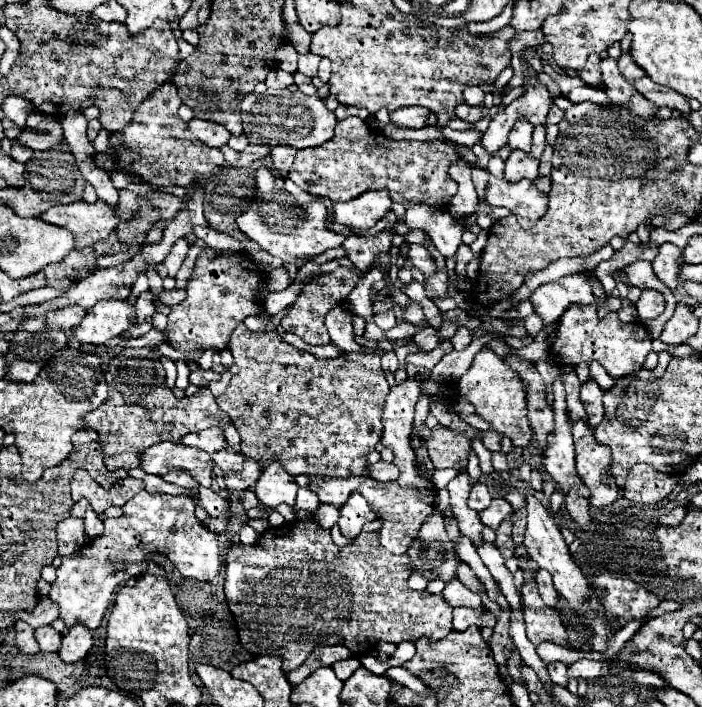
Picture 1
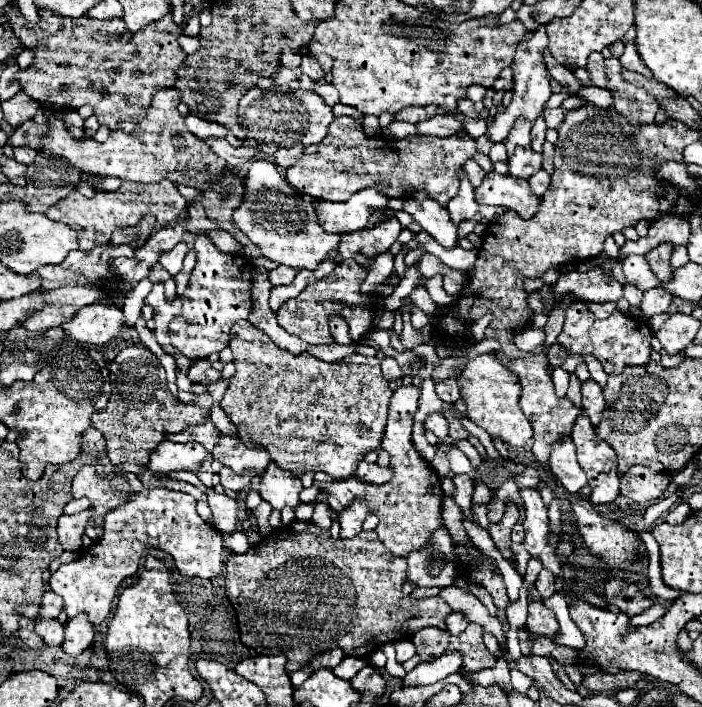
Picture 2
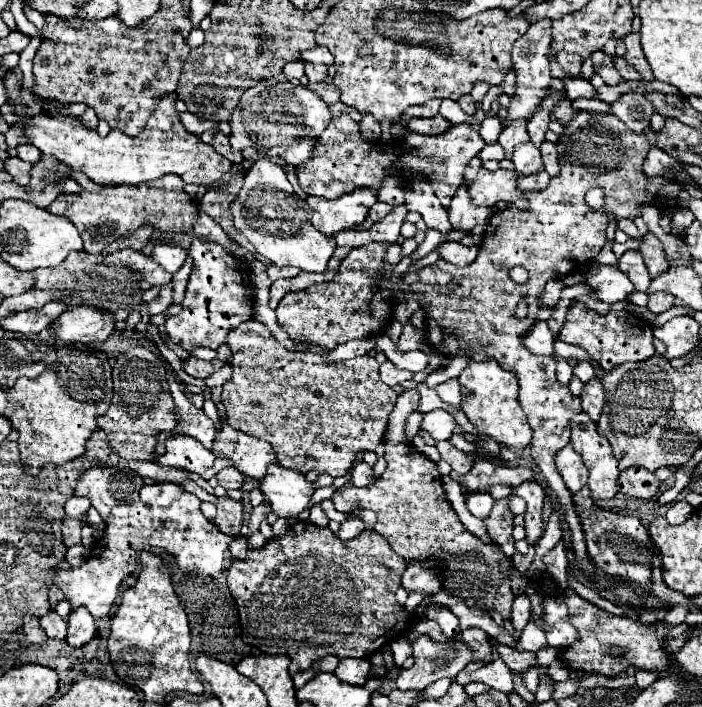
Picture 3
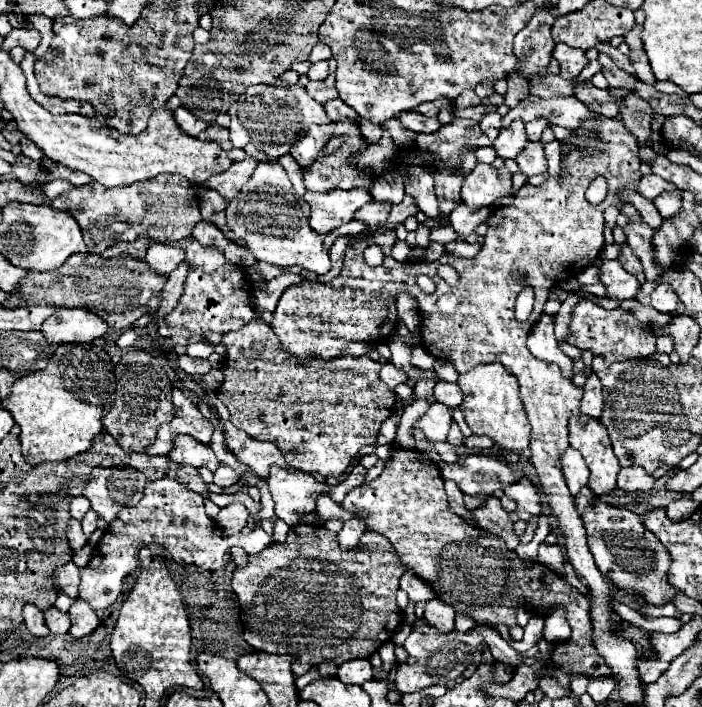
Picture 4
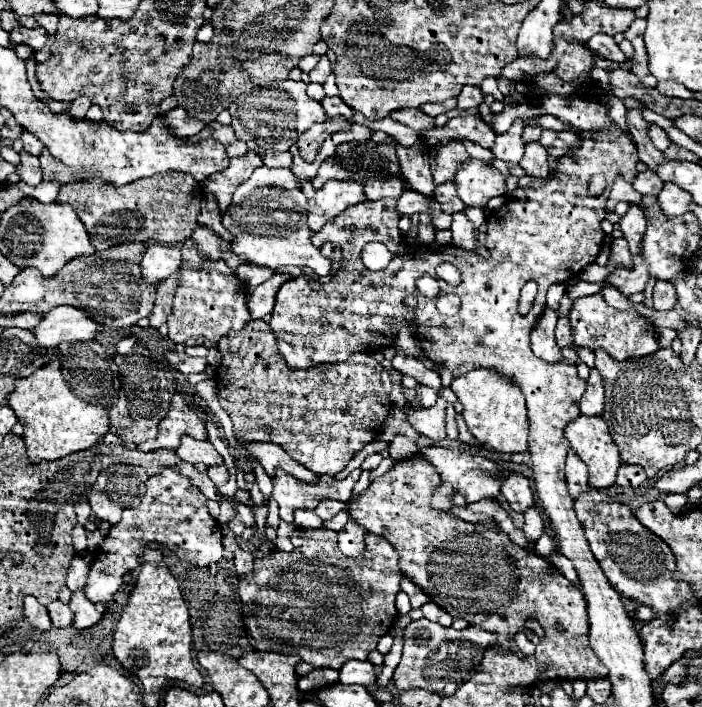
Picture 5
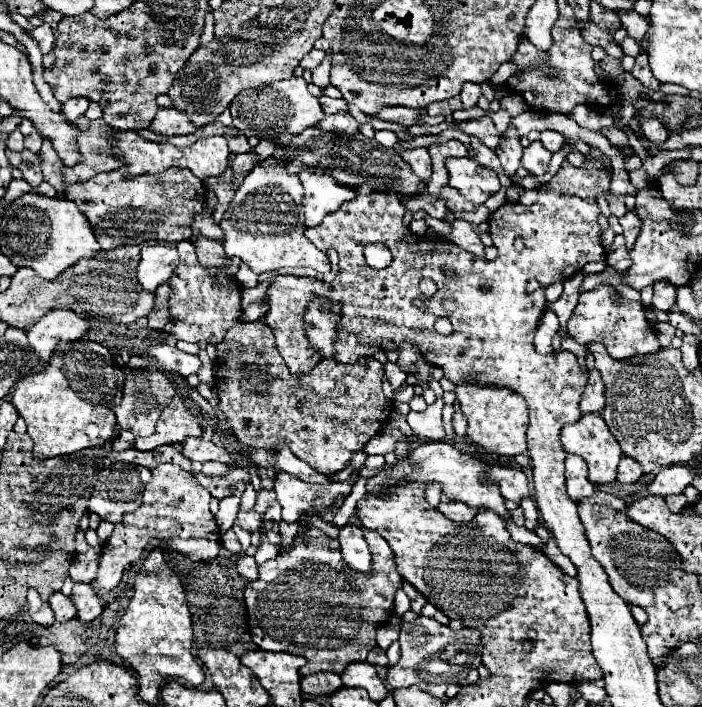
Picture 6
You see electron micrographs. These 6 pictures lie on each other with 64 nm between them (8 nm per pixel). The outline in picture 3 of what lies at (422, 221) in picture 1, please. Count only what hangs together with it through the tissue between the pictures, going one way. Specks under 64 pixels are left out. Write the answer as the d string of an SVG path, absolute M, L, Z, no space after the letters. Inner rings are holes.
M408 180L406 182L406 208L418 212L428 228L448 234L452 230L448 222L448 212L432 192L428 180Z

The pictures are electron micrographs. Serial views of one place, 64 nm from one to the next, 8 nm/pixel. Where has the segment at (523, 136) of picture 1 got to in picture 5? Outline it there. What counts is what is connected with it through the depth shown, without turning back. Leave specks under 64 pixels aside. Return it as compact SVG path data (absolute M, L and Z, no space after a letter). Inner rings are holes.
M514 120L512 128L504 134L496 136L496 142L492 146L492 152L496 158L504 160L504 162L520 162L520 156L524 154L524 142L522 142L522 128L524 122L522 120Z

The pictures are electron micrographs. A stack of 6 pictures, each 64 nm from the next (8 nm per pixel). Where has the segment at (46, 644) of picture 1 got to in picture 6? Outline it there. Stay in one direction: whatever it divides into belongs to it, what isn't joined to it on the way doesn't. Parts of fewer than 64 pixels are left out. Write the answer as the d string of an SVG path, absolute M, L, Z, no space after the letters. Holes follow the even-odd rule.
M52 594L50 598L50 606L52 606L52 612L54 612L54 620L56 622L68 622L76 616L76 608L72 608L72 600L64 594Z

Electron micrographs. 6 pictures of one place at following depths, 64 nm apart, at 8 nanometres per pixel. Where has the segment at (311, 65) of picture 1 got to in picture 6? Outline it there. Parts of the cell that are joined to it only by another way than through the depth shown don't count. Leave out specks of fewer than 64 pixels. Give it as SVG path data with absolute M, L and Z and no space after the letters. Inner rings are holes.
M324 58L322 64L312 70L312 82L322 90L330 84L330 58Z

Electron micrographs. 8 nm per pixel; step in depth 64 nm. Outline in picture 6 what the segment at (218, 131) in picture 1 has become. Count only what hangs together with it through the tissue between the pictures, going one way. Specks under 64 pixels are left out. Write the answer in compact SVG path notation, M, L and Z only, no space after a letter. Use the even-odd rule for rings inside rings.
M160 108L150 124L150 130L168 136L180 136L180 134L194 134L196 126L188 120L188 116L184 116L176 108Z

